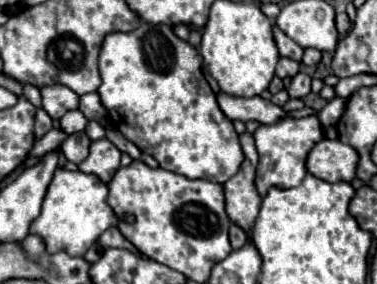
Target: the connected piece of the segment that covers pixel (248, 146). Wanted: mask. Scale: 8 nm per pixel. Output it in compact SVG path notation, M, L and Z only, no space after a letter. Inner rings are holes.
M251 134L241 136L241 148L243 148L245 160L243 160L239 172L223 184L225 210L233 224L243 228L245 234L253 234L253 224L255 224L257 212L261 208L261 196L255 188L255 170L257 170L259 156L257 156Z

